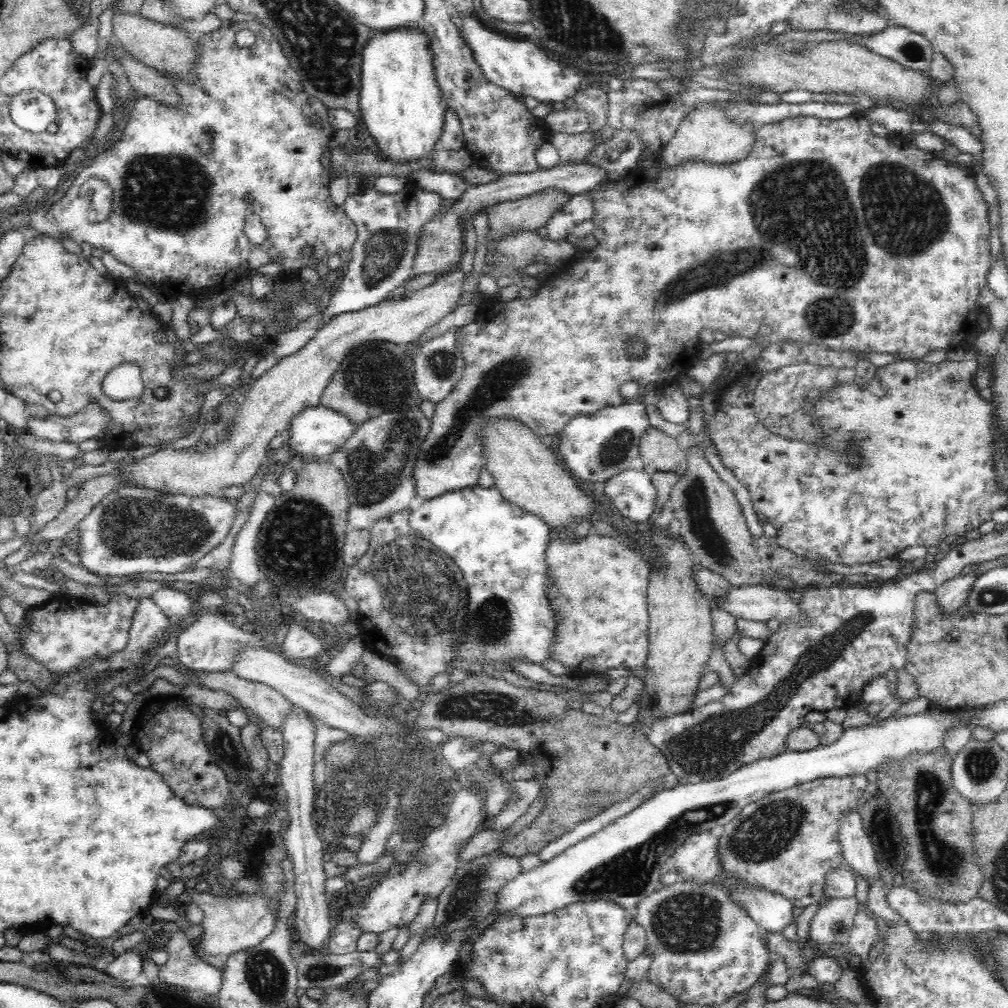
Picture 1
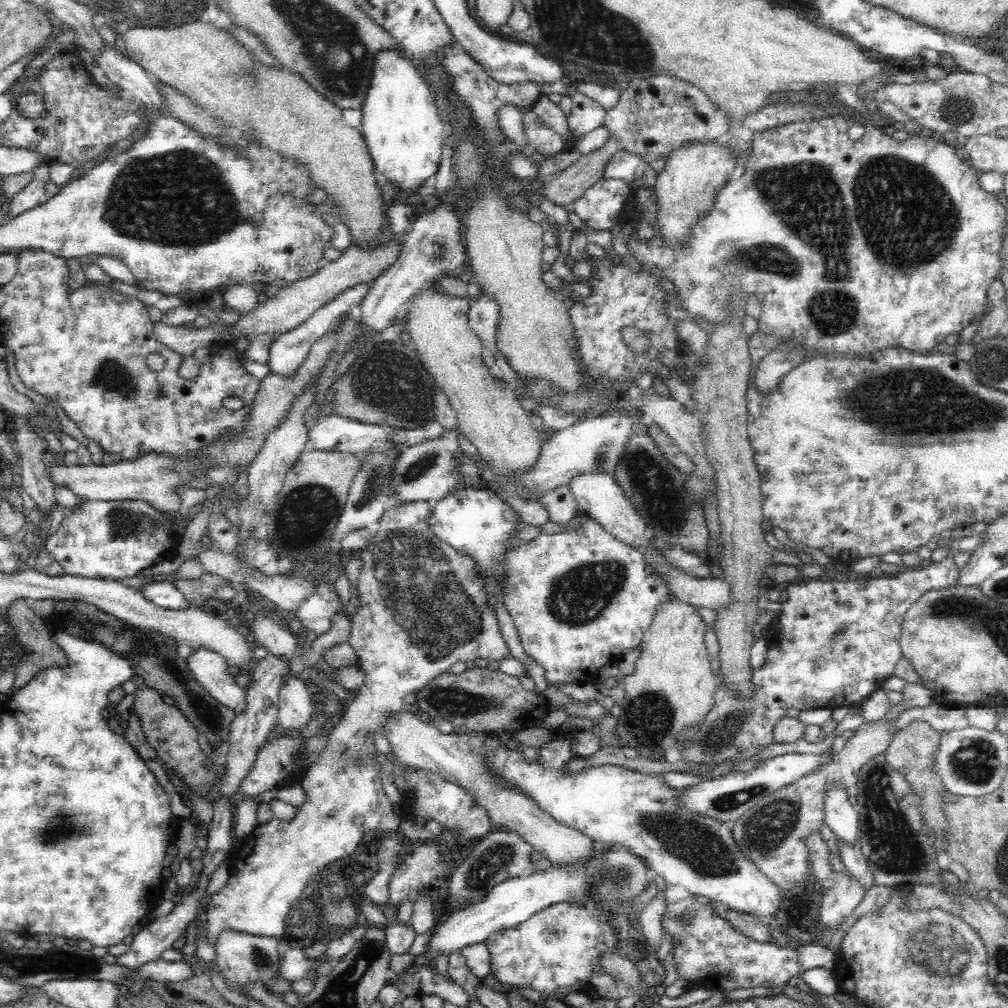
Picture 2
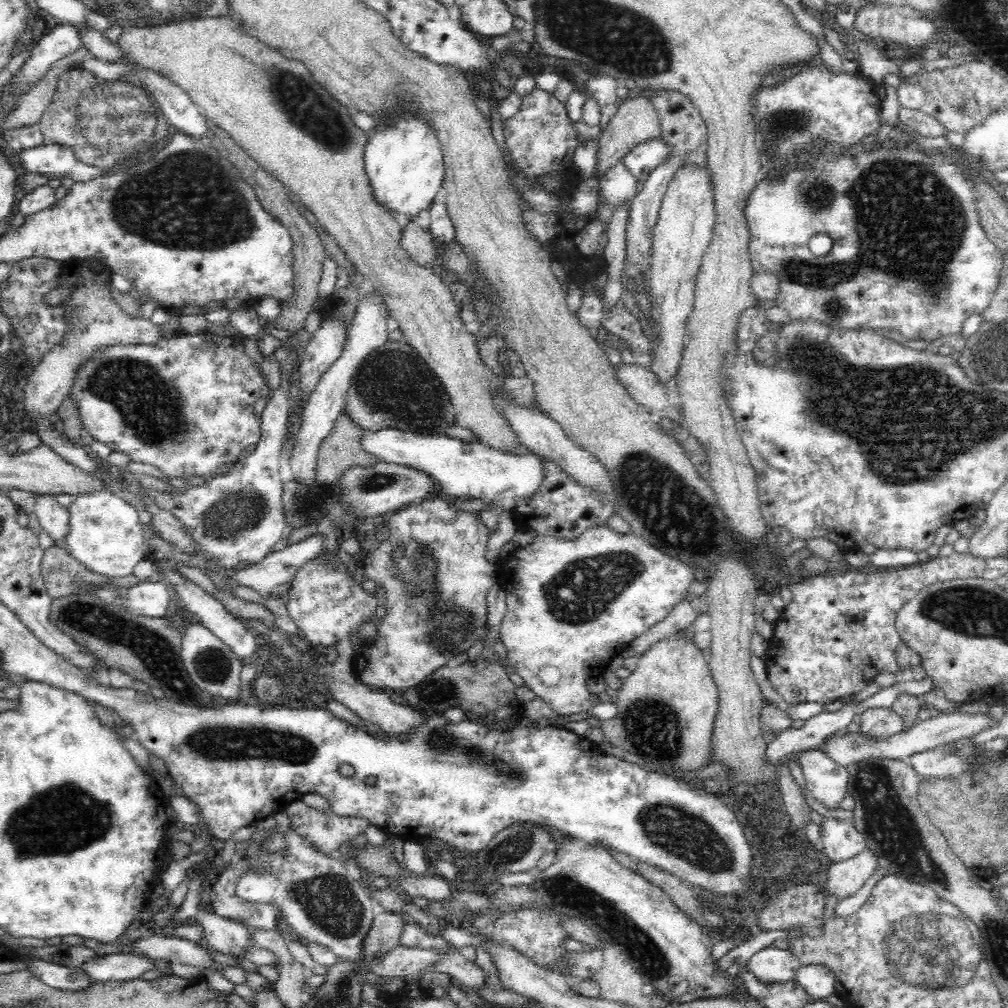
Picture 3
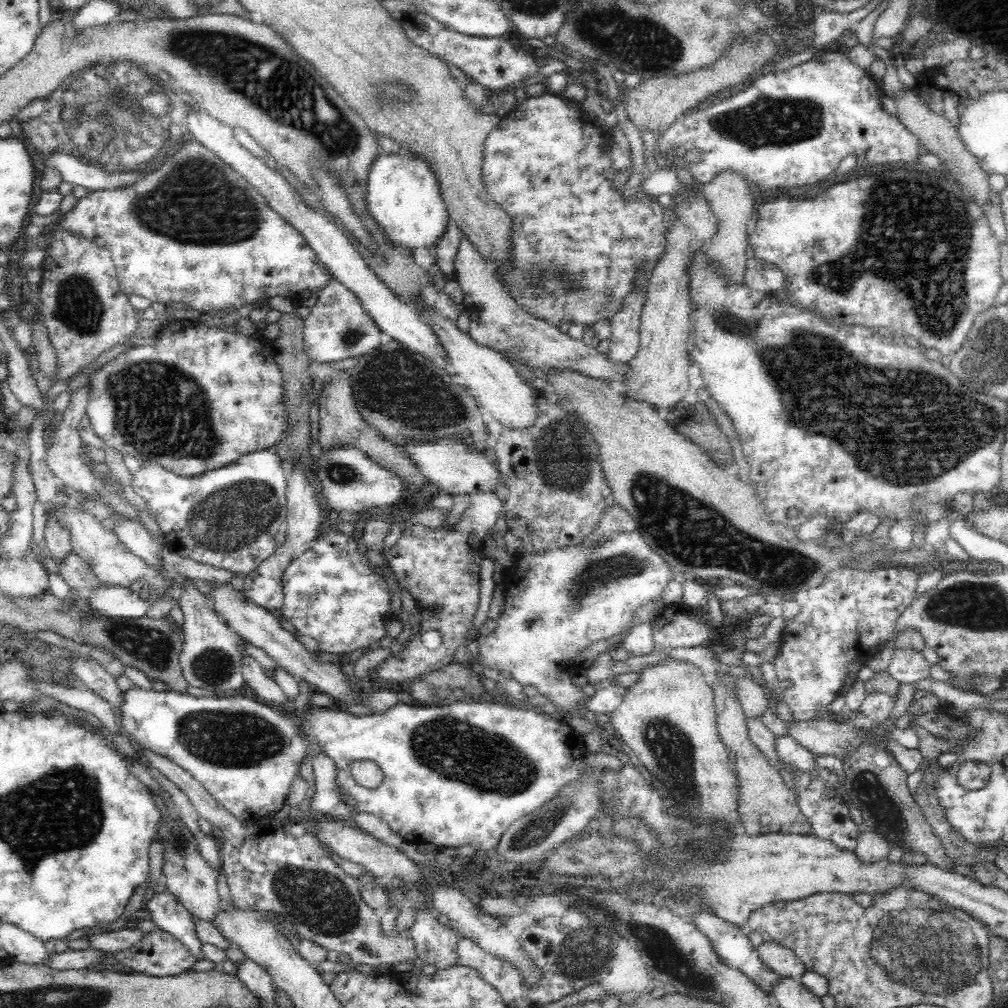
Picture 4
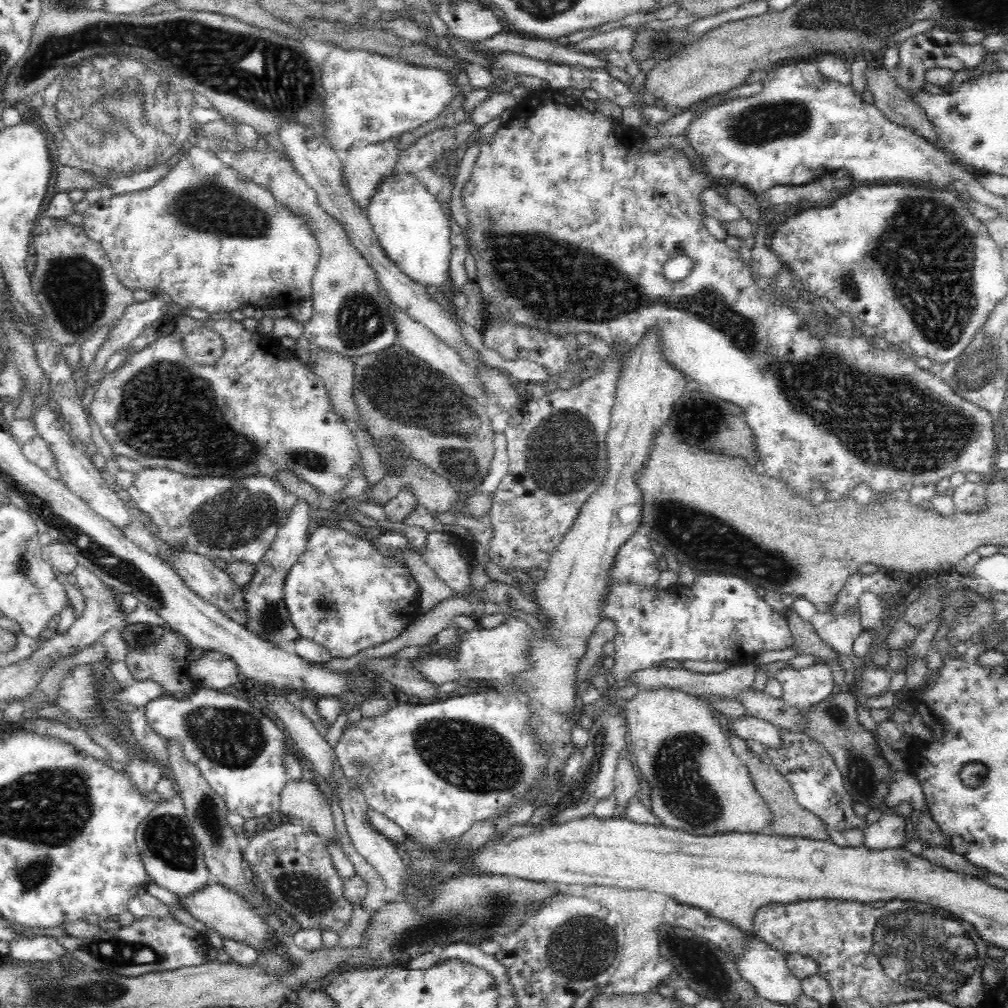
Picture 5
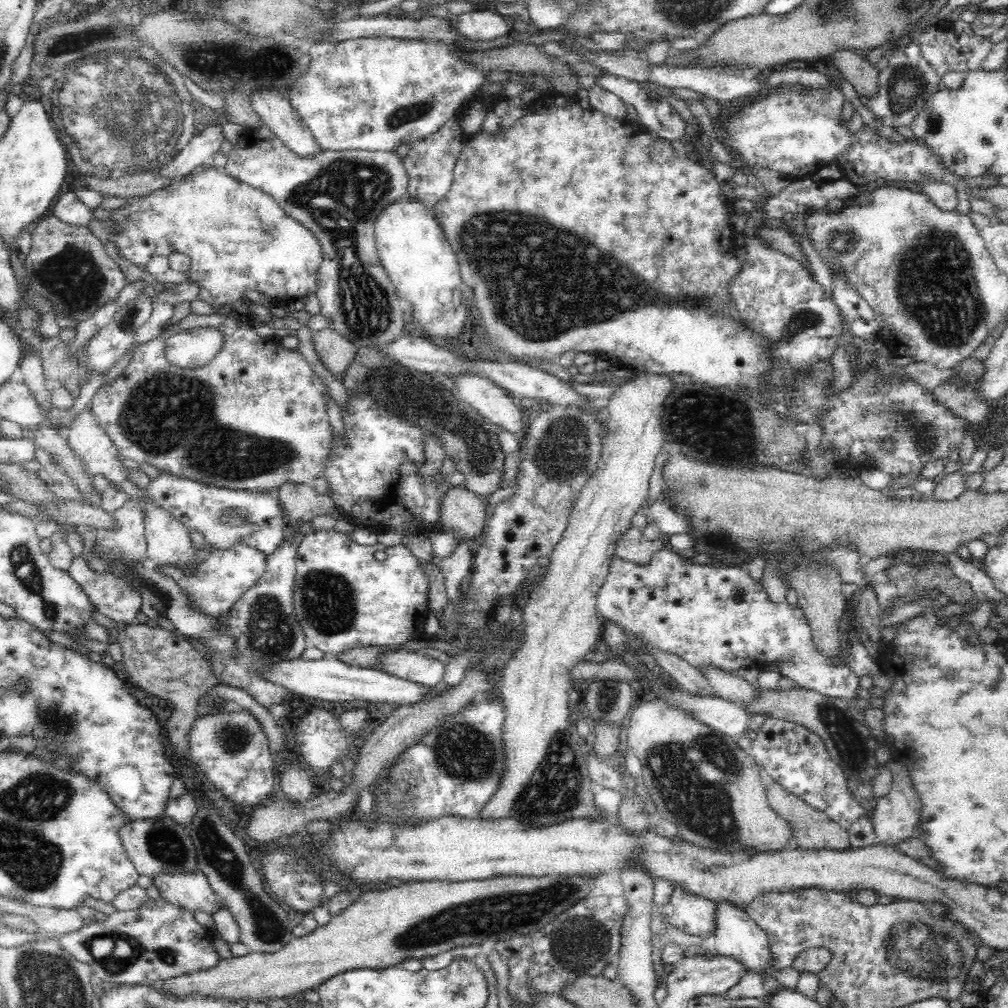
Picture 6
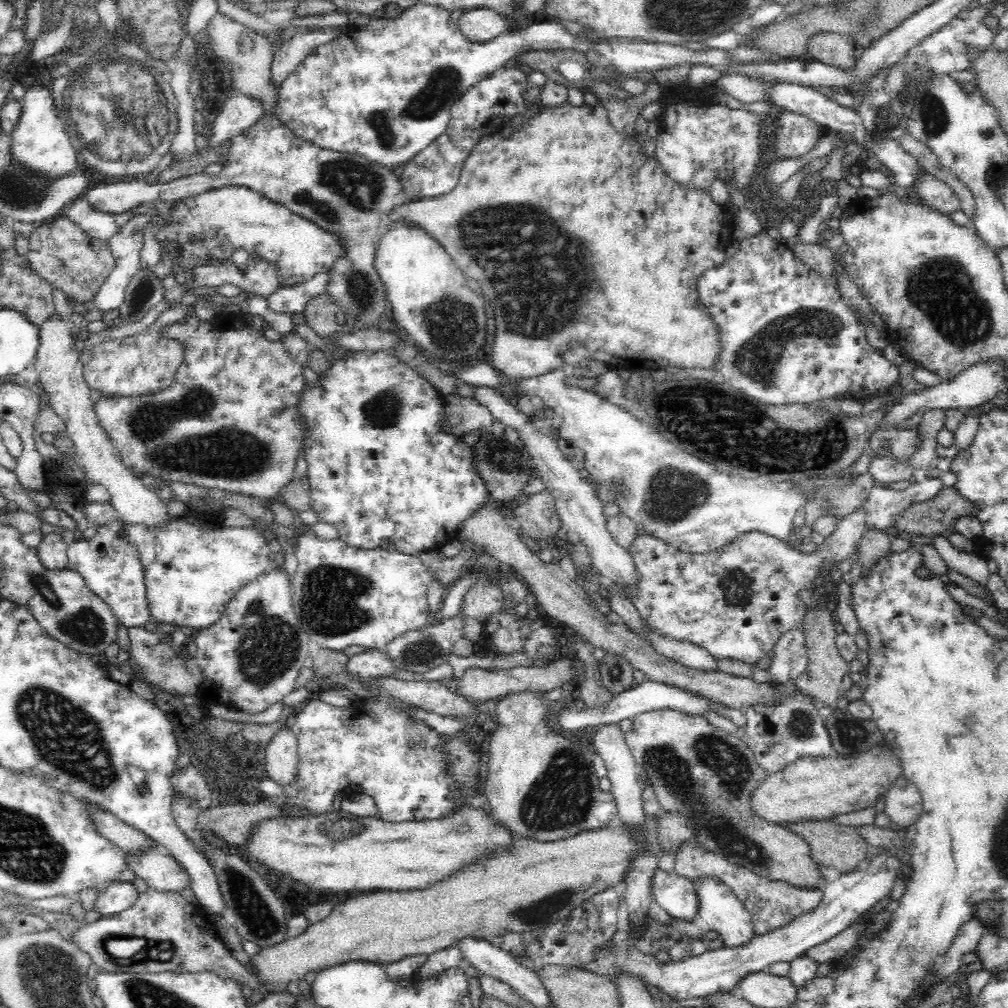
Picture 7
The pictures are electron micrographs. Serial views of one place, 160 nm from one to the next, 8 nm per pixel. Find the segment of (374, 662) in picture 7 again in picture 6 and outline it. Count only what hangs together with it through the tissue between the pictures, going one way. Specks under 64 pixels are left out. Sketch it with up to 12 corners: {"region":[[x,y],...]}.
{"region":[[406,650],[379,654],[386,673],[443,687],[445,662]]}

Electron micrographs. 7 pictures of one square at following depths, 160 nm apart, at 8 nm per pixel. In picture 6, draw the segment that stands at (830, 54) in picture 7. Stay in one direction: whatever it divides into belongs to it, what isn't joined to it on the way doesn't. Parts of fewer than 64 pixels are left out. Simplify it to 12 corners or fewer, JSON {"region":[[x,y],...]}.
{"region":[[862,53],[831,56],[858,96],[878,95],[880,69]]}

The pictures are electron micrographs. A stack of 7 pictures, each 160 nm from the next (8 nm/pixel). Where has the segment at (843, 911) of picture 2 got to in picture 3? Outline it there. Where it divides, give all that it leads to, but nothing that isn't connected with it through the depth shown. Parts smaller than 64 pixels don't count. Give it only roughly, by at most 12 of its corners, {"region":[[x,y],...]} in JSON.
{"region":[[863,850],[830,865],[825,890],[840,902],[856,894],[875,870]]}

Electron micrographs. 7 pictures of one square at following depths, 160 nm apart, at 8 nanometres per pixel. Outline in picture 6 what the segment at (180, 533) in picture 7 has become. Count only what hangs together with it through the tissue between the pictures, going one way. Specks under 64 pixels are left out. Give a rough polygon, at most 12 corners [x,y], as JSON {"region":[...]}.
{"region":[[254,547],[194,551],[158,568],[189,608],[222,617],[264,574]]}

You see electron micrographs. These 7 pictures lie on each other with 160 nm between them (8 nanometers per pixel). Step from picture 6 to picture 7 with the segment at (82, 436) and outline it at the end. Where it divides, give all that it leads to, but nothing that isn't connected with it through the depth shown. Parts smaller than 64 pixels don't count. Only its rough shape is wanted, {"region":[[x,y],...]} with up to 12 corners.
{"region":[[80,314],[39,328],[32,364],[75,461],[125,524],[160,528],[148,490],[97,420]]}

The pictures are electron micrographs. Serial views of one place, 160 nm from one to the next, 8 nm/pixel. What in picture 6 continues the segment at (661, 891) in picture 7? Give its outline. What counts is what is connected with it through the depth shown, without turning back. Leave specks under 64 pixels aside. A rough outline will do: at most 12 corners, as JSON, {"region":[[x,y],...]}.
{"region":[[674,887],[666,923],[689,939],[714,931],[717,903]]}

